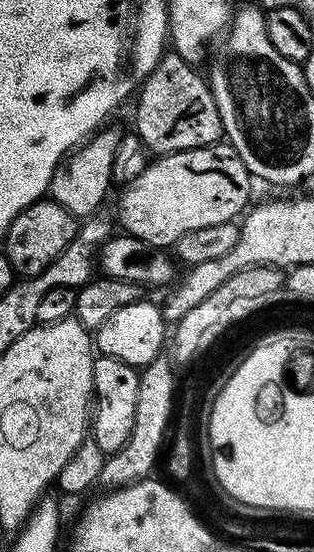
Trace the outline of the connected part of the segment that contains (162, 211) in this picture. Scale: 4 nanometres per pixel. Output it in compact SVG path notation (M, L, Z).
M223 145L175 150L148 161L147 167L122 187L120 227L152 248L171 248L195 229L235 222L252 201L253 175L238 149Z

